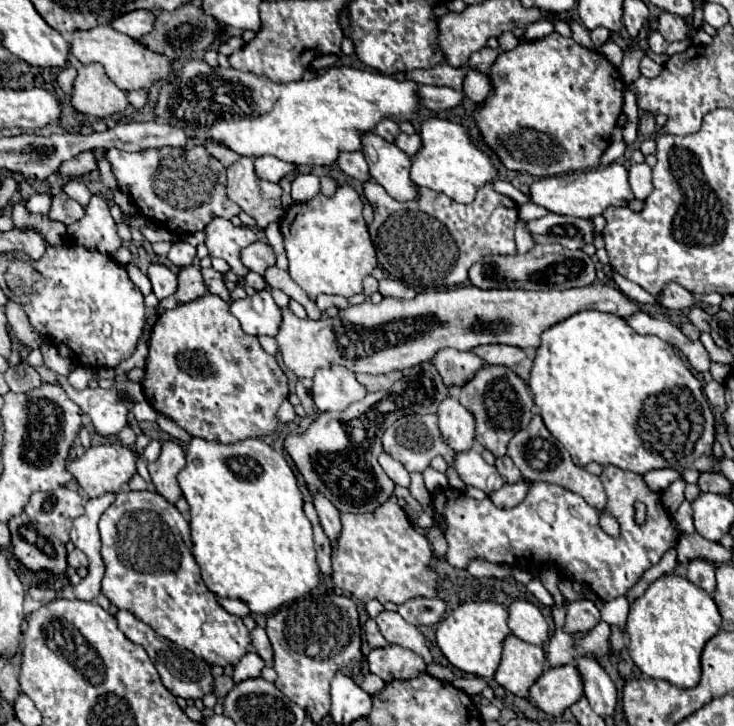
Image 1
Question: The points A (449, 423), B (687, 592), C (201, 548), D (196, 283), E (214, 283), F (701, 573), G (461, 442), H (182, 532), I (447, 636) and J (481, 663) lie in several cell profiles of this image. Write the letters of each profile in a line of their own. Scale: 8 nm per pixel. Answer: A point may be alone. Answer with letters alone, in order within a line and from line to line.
A G
B
C
D
E
F
H
I J

